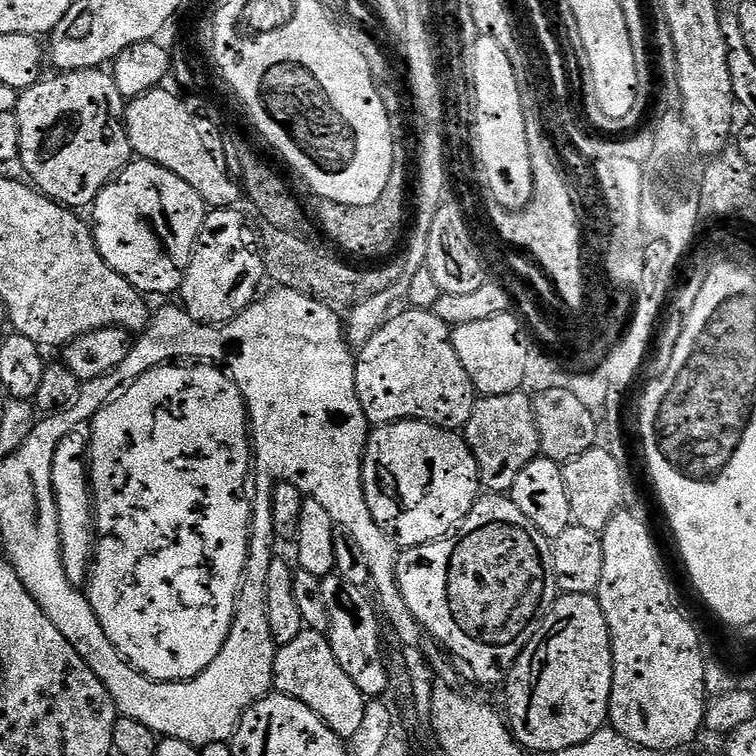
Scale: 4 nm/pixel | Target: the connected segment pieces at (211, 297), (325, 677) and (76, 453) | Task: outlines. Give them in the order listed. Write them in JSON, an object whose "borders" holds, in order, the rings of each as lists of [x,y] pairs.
{"borders":[[[[234,206],[212,208],[204,217],[178,293],[179,299],[184,299],[184,311],[202,324],[227,324],[253,303],[261,291],[260,279],[263,281],[266,273],[250,248],[250,235],[246,228],[244,219],[236,215]]],[[[301,630],[288,644],[283,645],[272,663],[272,683],[275,691],[292,696],[298,702],[310,706],[310,710],[314,710],[314,714],[318,714],[322,722],[326,722],[326,726],[330,726],[330,730],[334,730],[341,738],[355,737],[360,731],[364,721],[365,693],[360,691],[359,686],[350,678],[350,674],[342,670],[338,658],[334,658],[334,650],[325,633]]],[[[71,432],[60,440],[55,454],[52,456],[52,484],[54,488],[54,497],[56,499],[56,511],[58,513],[58,526],[60,530],[59,549],[63,560],[63,570],[67,580],[72,585],[80,586],[85,583],[90,570],[90,557],[92,554],[92,503],[90,495],[90,482],[86,464],[80,460],[80,456],[88,448],[88,440],[80,432]]]]}

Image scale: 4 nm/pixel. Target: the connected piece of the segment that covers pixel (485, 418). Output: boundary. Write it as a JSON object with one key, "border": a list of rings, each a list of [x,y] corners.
{"border":[[[524,391],[477,399],[466,425],[466,439],[479,459],[481,473],[488,474],[501,468],[505,477],[511,478],[533,457],[541,455],[537,419],[533,397]]]}

